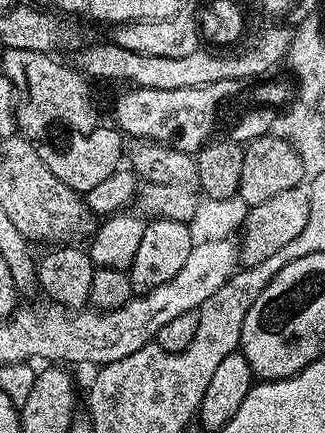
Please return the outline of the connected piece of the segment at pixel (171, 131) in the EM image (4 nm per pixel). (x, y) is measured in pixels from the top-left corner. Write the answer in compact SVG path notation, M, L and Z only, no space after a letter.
M237 80L212 82L212 86L184 90L152 90L130 86L114 104L113 123L127 137L154 140L157 144L194 154L215 135L218 111L225 100L230 100L237 94L238 88L240 84Z

